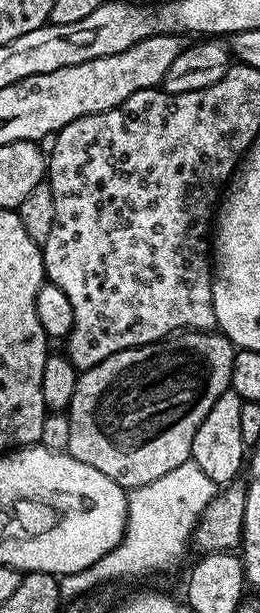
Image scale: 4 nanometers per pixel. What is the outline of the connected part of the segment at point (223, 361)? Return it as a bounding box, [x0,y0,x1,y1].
[65,331,236,491]

